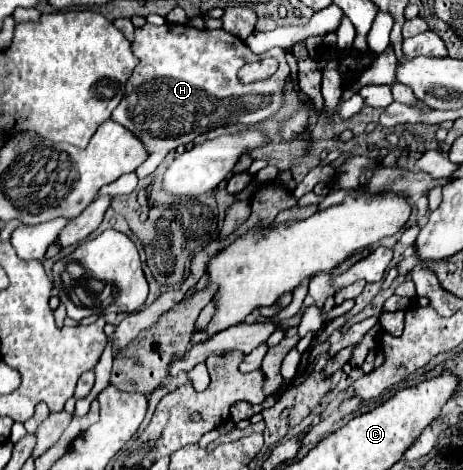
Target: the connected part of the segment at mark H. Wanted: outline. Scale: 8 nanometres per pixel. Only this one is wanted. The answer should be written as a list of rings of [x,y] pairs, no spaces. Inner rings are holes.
[[[167,22],[163,26],[145,24],[143,28],[135,30],[135,40],[131,42],[131,50],[139,58],[139,66],[131,74],[127,88],[125,88],[125,96],[123,96],[121,104],[113,110],[111,118],[117,124],[125,126],[129,132],[133,132],[147,150],[147,160],[135,170],[135,174],[139,178],[149,176],[171,150],[175,150],[181,144],[193,142],[199,134],[211,132],[221,126],[231,126],[231,124],[239,124],[245,128],[245,126],[253,126],[253,124],[273,116],[281,106],[283,84],[285,84],[285,78],[289,76],[289,64],[287,64],[285,52],[281,48],[271,48],[257,56],[245,46],[243,40],[239,40],[233,34],[227,34],[221,28],[217,28],[217,30],[205,28],[200,32],[196,28],[183,24],[171,24],[171,22]],[[263,58],[277,58],[277,62],[279,62],[277,72],[271,78],[265,78],[265,80],[259,80],[253,84],[243,84],[237,76],[241,66],[263,60]]]

